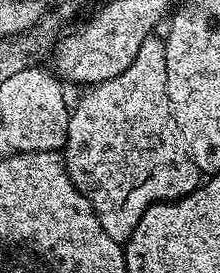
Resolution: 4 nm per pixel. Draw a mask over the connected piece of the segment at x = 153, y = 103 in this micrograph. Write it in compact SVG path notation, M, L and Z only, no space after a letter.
M157 34L149 35L144 45L140 45L136 61L132 61L120 77L87 86L70 113L64 148L66 172L76 189L88 197L96 217L100 217L100 225L104 225L104 233L119 241L130 238L132 229L136 229L136 221L144 217L152 204L173 203L191 195L200 186L199 169L190 160L186 142L178 132L174 114L170 111L167 77L166 44Z

